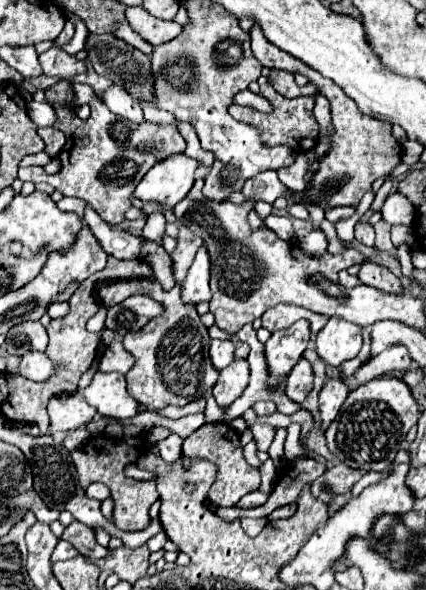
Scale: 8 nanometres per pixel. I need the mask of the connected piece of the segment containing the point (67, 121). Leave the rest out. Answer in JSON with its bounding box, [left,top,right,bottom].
[18,96,186,224]

